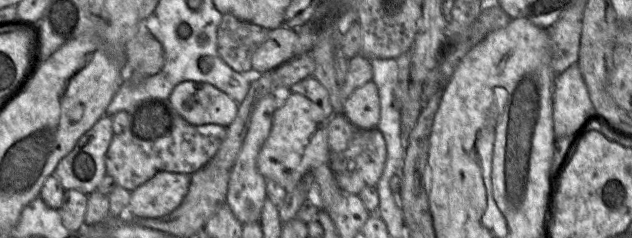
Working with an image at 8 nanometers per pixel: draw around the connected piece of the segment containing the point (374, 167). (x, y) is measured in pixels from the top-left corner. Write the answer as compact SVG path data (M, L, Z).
M335 113L328 121L328 147L329 167L341 190L358 195L363 188L377 185L387 159L385 139L377 127L373 129L358 128L346 118L344 113Z

